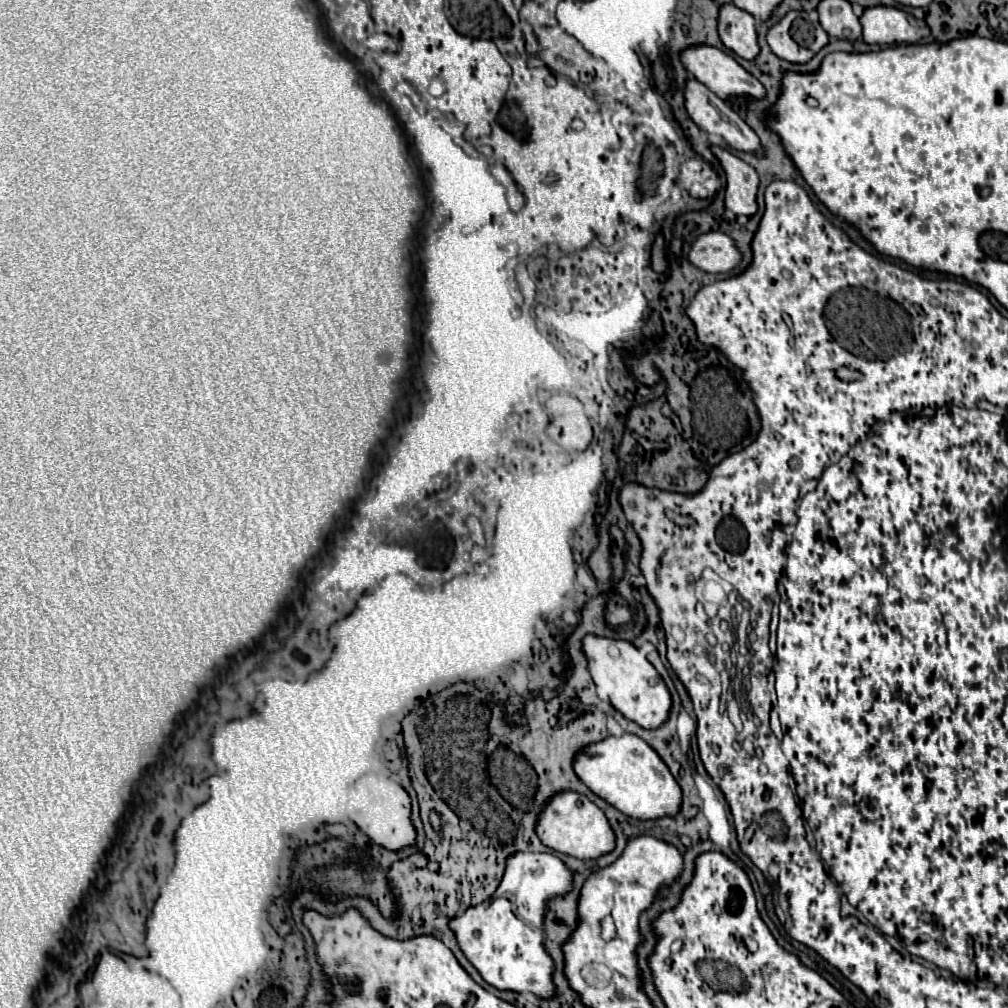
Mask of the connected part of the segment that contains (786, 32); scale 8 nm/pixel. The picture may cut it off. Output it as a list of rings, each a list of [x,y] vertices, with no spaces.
[[[788,14],[776,28],[772,28],[768,32],[768,42],[770,42],[772,52],[778,58],[782,58],[786,62],[792,62],[792,64],[806,64],[826,46],[828,36],[826,36],[826,32],[818,34],[816,28],[814,28],[814,32],[810,36],[810,44],[808,44],[808,48],[804,48],[790,36],[790,28],[792,28],[794,20],[796,20],[794,14]]]

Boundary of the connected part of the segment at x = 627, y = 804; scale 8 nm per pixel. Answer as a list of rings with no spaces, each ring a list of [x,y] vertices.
[[[624,734],[620,738],[610,736],[598,744],[588,746],[586,754],[576,756],[574,770],[596,796],[630,818],[660,820],[666,816],[676,816],[680,812],[682,790],[676,778],[662,762],[662,758],[634,734]]]

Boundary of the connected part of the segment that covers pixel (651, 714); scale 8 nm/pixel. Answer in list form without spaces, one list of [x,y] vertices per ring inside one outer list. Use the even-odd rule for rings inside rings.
[[[588,634],[584,638],[584,654],[588,656],[588,670],[598,688],[602,688],[610,696],[610,704],[624,714],[624,718],[636,722],[646,730],[660,728],[668,722],[672,696],[656,672],[656,668],[648,662],[648,658],[634,648],[626,640],[610,640],[610,638],[596,638]]]

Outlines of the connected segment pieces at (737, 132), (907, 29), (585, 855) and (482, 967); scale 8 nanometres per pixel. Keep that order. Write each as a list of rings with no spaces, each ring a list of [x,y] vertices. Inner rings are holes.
[[[688,78],[686,84],[686,110],[690,114],[690,118],[696,122],[696,126],[700,126],[704,132],[708,134],[716,134],[722,136],[724,142],[738,152],[748,152],[754,156],[764,156],[764,148],[760,144],[760,138],[756,136],[756,132],[744,122],[744,118],[732,110],[732,106],[724,100],[720,100],[712,90],[708,90],[704,84],[700,84],[696,78]]]
[[[874,6],[860,18],[866,44],[916,44],[930,36],[926,24],[892,6]]]
[[[556,794],[556,798],[552,798],[540,814],[536,834],[548,848],[582,860],[598,860],[616,848],[616,834],[610,828],[608,818],[582,794]]]
[[[534,852],[514,854],[508,858],[508,870],[494,898],[452,920],[452,930],[462,952],[490,986],[546,1000],[556,996],[552,980],[556,966],[544,948],[544,916],[550,900],[568,894],[572,886],[572,870],[558,856]]]

